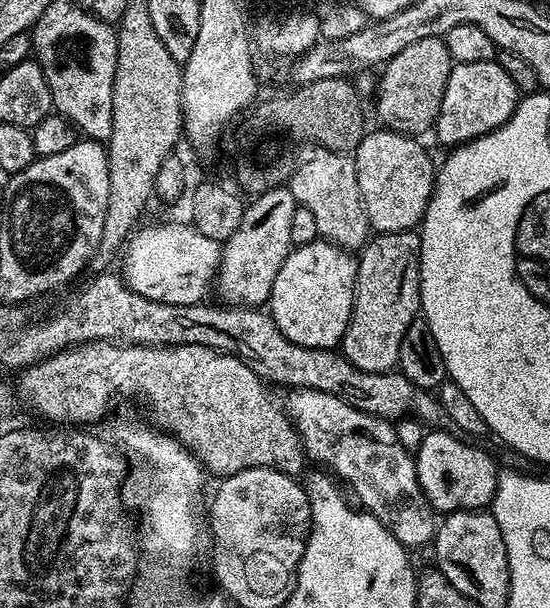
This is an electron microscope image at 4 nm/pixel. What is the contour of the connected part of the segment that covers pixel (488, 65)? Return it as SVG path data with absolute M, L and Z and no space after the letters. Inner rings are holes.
M482 59L478 63L465 65L453 64L442 97L441 111L435 121L434 134L447 147L464 145L506 124L516 110L517 100L514 79L506 75L495 59Z

